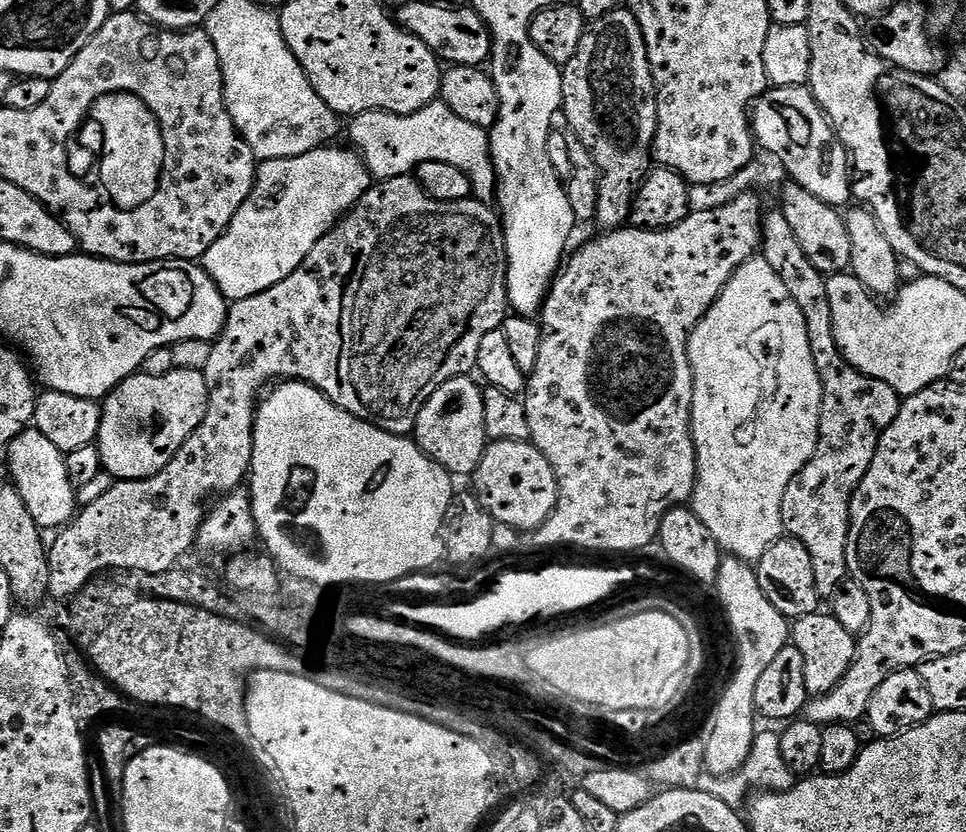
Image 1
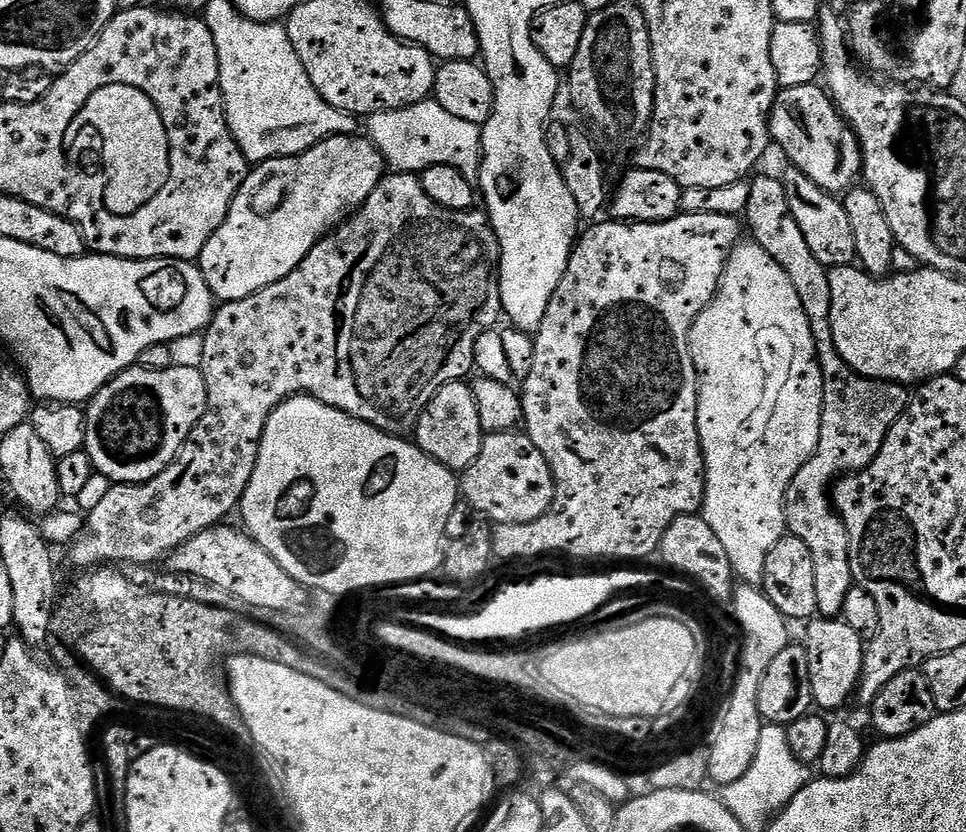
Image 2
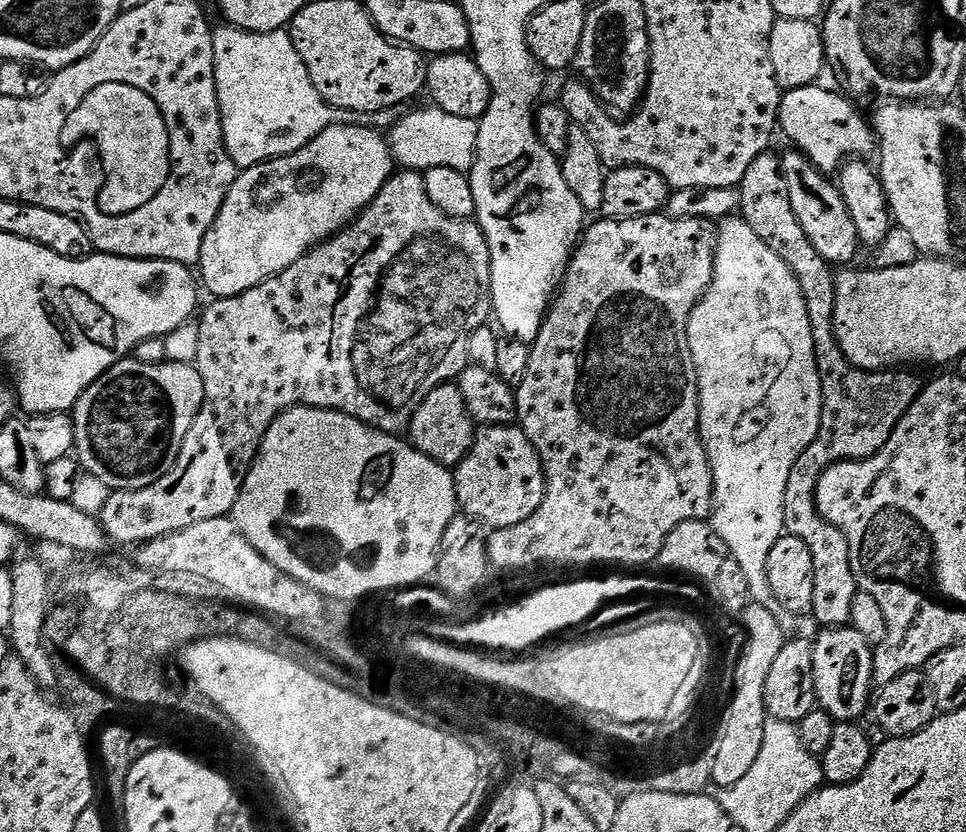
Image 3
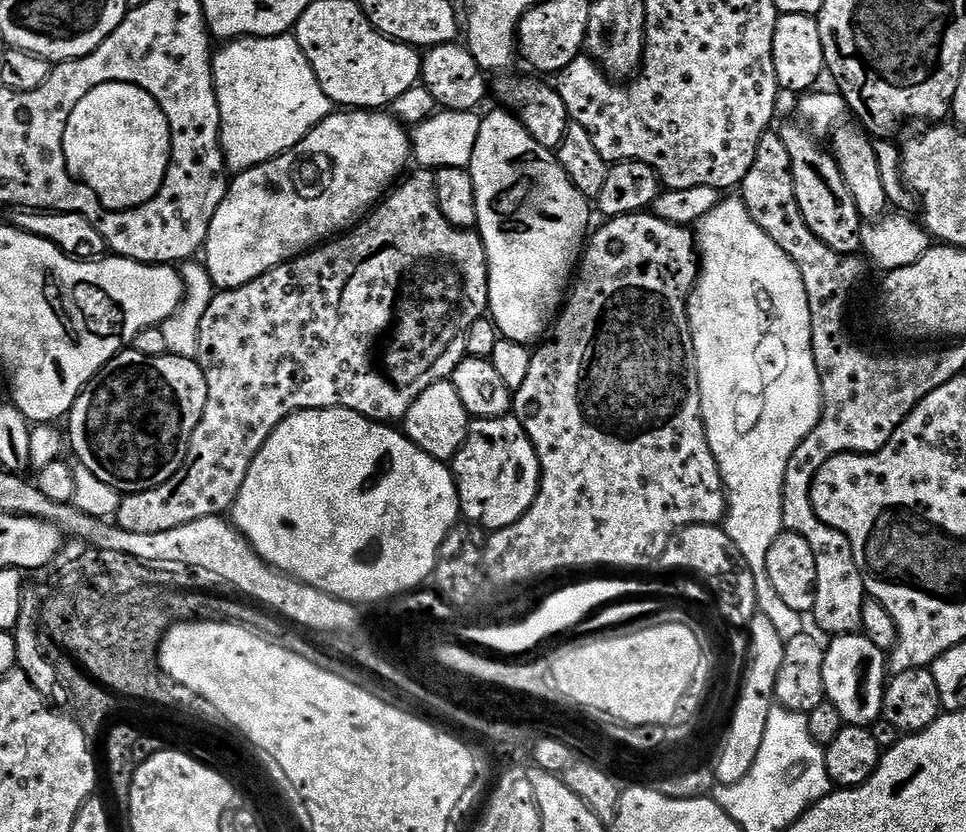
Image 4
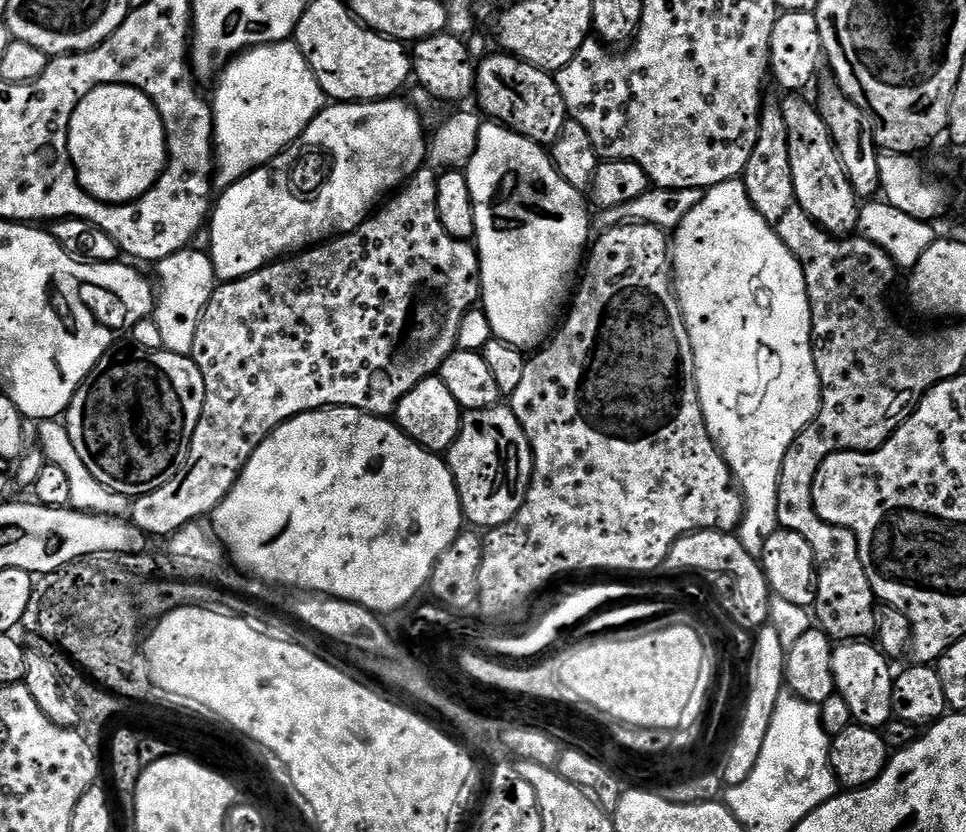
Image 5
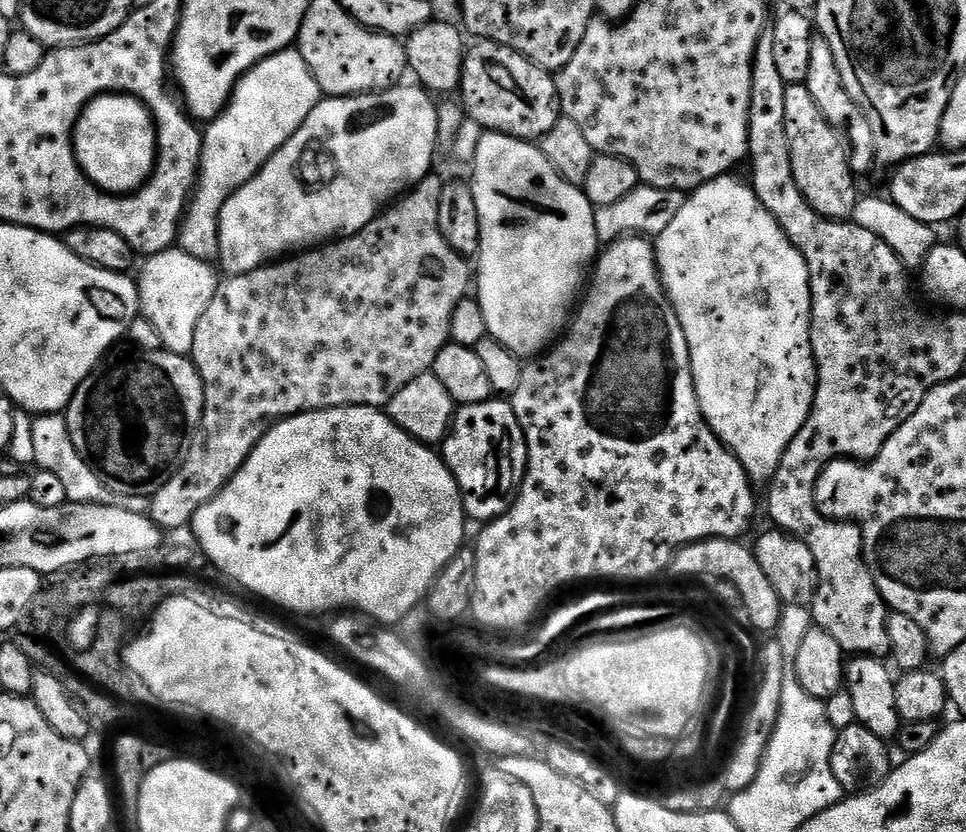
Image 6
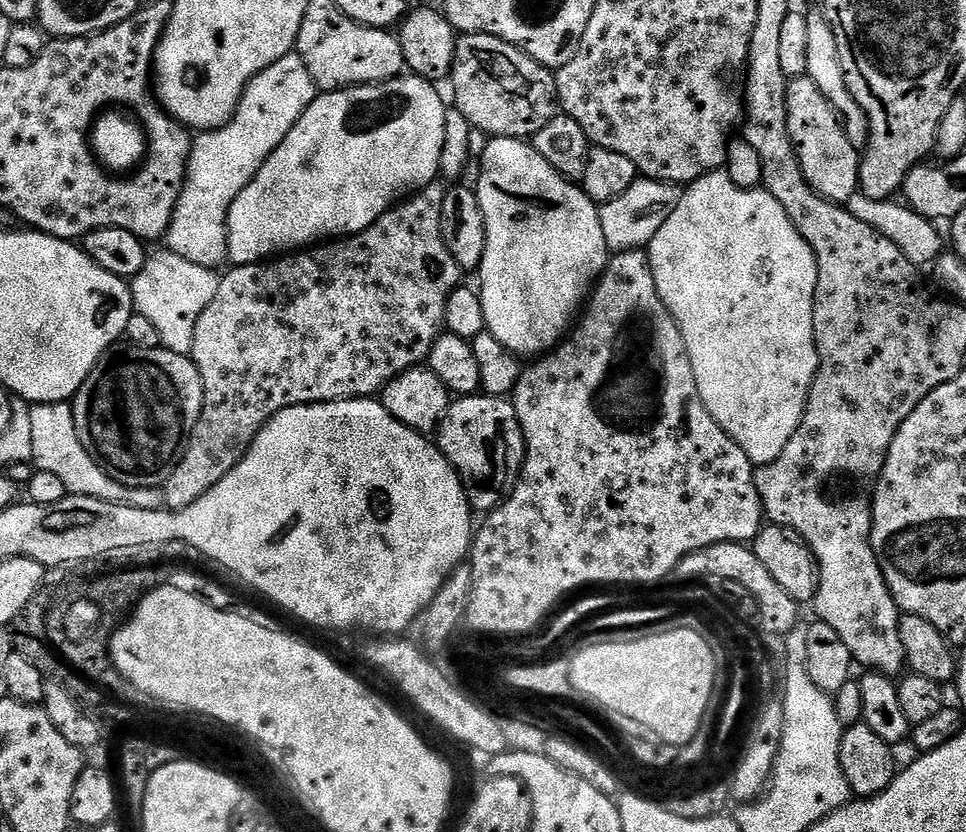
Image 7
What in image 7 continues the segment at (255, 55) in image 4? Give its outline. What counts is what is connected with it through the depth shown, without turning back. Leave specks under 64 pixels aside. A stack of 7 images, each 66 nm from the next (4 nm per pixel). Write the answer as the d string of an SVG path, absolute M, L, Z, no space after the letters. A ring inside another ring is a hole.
M289 54L278 58L266 70L259 72L246 86L244 97L240 99L232 119L221 128L210 132L200 132L192 141L192 153L188 159L188 173L184 179L184 189L178 198L178 206L172 215L166 237L167 251L186 258L188 262L198 262L198 266L206 266L213 270L219 264L227 265L228 258L228 215L234 198L262 170L270 154L290 134L290 130L302 118L304 111L316 101L318 89L314 78L310 78L310 70L306 70L306 62L302 62L299 54Z

